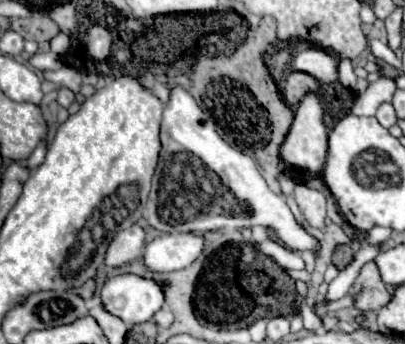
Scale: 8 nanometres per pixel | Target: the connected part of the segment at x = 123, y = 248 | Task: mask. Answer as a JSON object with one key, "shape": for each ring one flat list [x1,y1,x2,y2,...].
{"shape":[[131,225,129,229,119,231,107,247,105,265,121,267,127,261,133,261,133,259,141,257,143,245,145,245,143,239,145,239,145,231,139,225]]}

